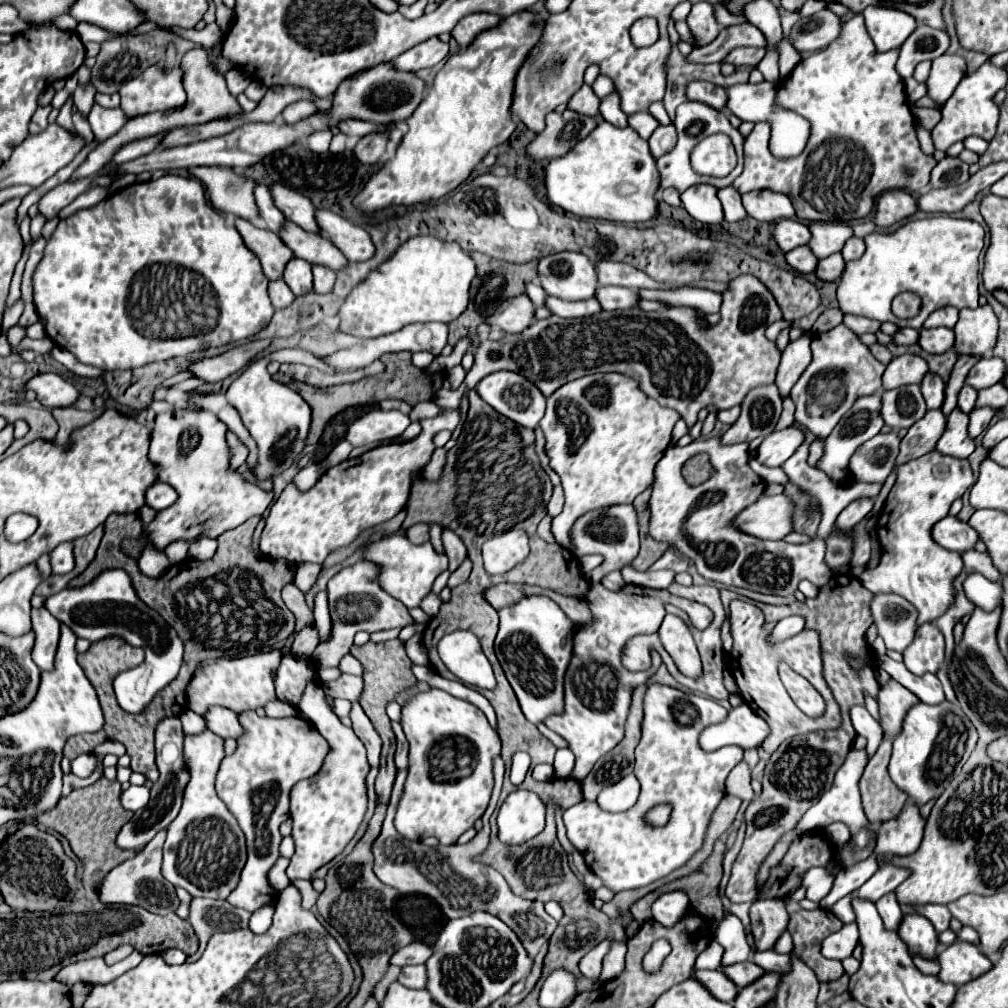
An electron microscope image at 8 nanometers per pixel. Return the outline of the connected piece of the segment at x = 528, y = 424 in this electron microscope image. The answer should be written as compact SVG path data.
M494 372L476 386L476 392L498 414L514 420L522 428L534 430L546 410L542 392L516 372Z

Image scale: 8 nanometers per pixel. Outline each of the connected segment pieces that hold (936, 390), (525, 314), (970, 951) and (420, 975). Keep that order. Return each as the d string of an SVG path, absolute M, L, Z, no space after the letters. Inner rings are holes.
M928 372L922 380L922 394L924 394L924 400L926 400L926 408L928 410L936 410L936 408L942 408L942 400L944 400L944 392L946 392L946 382L934 374L934 372Z
M526 294L504 300L488 318L488 324L498 326L508 334L520 334L534 322L534 306Z
M956 940L954 944L940 950L938 964L940 964L938 978L952 982L956 986L976 980L994 966L990 958L984 956L976 944L962 940Z
M406 966L398 982L406 988L426 988L426 966Z

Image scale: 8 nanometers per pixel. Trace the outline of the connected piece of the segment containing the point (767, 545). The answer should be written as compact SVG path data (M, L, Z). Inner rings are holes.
M700 438L688 446L668 446L656 464L656 484L650 498L650 536L676 546L682 556L694 560L702 578L728 588L738 586L762 594L792 596L798 590L798 582L804 578L816 586L824 586L832 578L832 570L824 564L826 544L820 538L808 544L770 542L756 540L734 528L734 516L754 504L764 490L766 482L748 466L748 444L744 442L722 446L720 438ZM696 454L708 454L716 472L704 484L688 486L682 478L682 464Z

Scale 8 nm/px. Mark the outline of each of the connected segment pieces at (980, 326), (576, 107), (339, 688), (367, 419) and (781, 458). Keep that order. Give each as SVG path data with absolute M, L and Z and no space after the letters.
M984 304L974 310L960 310L960 320L954 326L956 342L954 350L960 354L974 356L992 356L992 348L996 344L998 334L998 318L994 310Z
M584 84L568 102L568 108L574 112L582 112L582 116L600 116L600 98L594 94L594 90Z
M342 674L334 682L326 682L324 690L332 698L346 698L350 702L358 702L362 696L362 678L360 676L350 676Z
M372 410L358 418L346 432L346 438L354 448L372 442L384 442L400 436L410 424L410 418L398 410Z
M790 426L780 432L772 432L760 444L756 460L764 466L770 466L770 468L782 466L798 450L798 446L802 442L804 442L804 434L796 426Z

